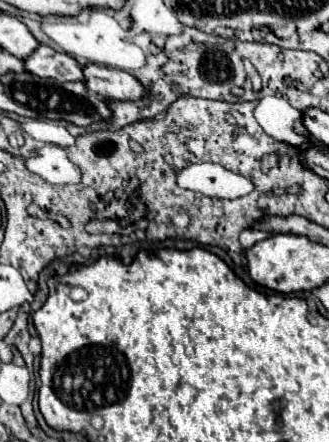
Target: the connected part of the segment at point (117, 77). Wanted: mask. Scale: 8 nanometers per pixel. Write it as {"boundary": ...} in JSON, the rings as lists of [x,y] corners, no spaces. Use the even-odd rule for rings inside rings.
{"boundary":[[[85,65],[83,67],[85,73],[85,83],[91,91],[103,95],[105,99],[111,101],[135,101],[135,99],[143,99],[143,95],[147,95],[147,87],[143,87],[143,83],[139,83],[139,79],[135,79],[135,75],[125,73],[121,69],[113,69],[113,67],[99,67],[99,65]]]}

